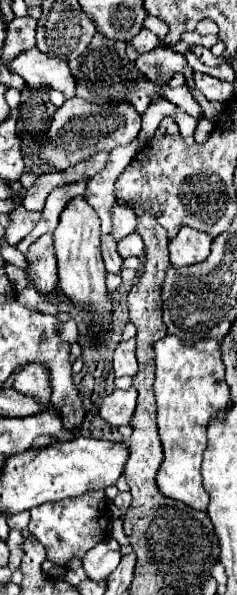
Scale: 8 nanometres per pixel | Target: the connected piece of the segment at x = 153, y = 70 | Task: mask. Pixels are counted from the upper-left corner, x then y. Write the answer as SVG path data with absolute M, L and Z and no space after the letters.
M154 47L152 51L138 57L138 69L156 85L162 85L164 81L170 81L174 73L182 73L186 77L186 87L194 89L194 71L188 65L186 57L182 53L172 51L170 47Z

